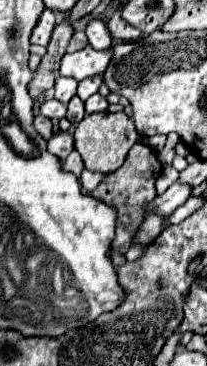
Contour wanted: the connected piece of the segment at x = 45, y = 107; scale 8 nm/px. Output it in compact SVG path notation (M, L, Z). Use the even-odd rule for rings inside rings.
M51 99L51 101L43 101L41 107L39 107L39 111L41 111L41 115L45 115L45 117L57 121L57 119L65 117L67 105L61 103L61 101L57 101L57 99Z

